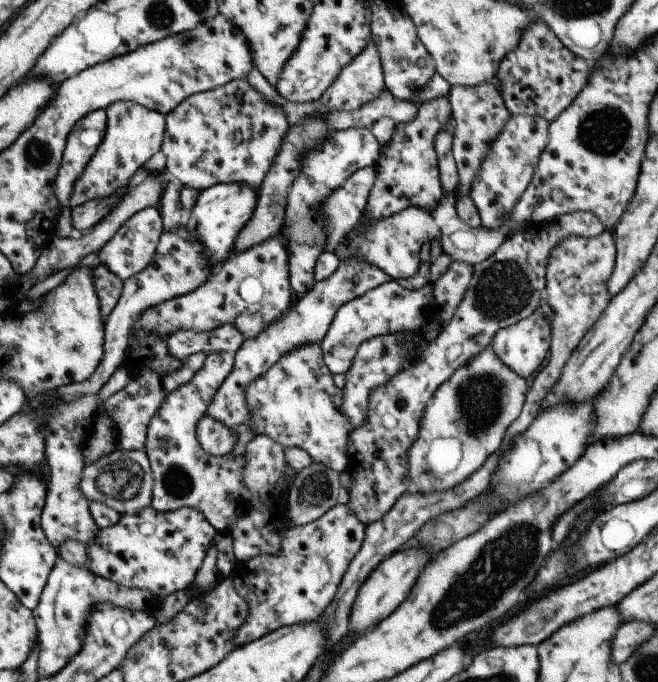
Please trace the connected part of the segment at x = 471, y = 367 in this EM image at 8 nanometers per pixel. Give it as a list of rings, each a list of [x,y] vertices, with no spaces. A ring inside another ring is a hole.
[[[490,346],[456,368],[423,409],[418,433],[407,453],[410,489],[442,491],[474,473],[499,448],[507,427],[521,412],[527,391],[525,379],[505,366]]]

